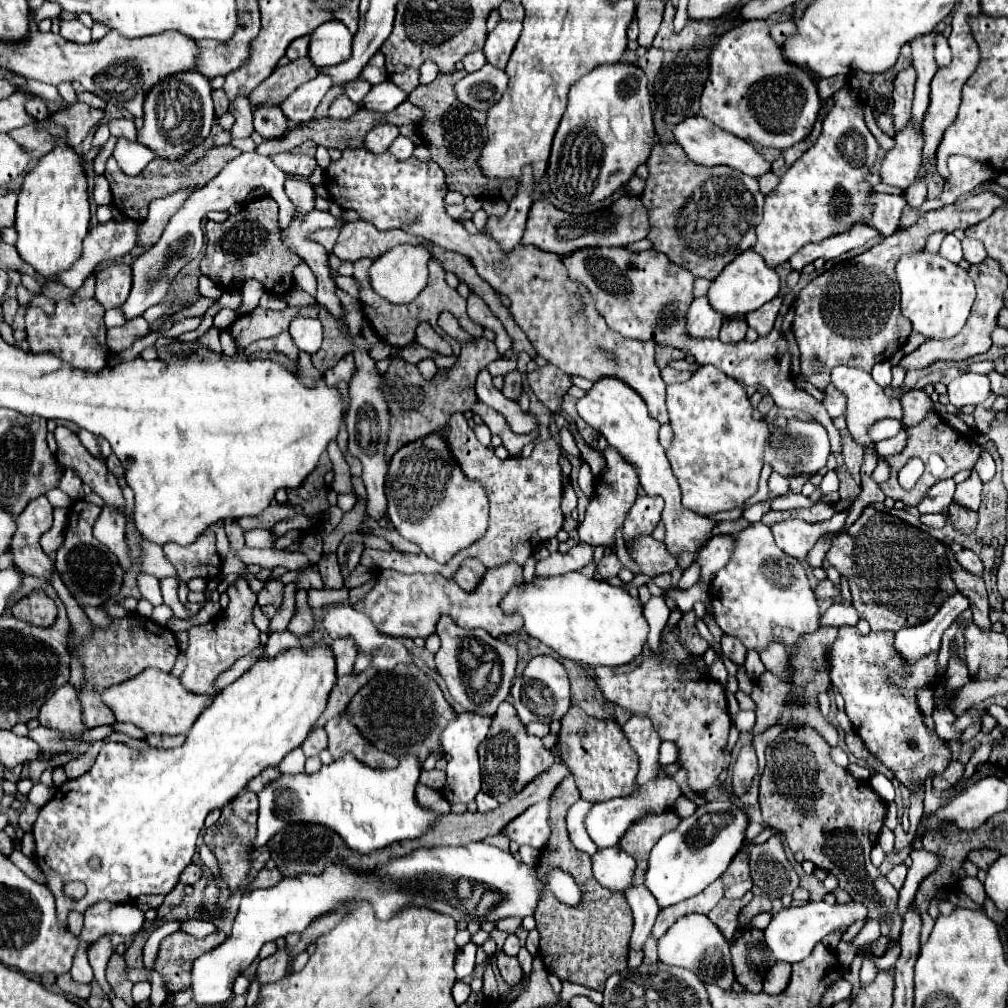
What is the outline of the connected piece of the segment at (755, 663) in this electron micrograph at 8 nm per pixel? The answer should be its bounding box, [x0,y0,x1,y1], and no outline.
[745,651,765,681]

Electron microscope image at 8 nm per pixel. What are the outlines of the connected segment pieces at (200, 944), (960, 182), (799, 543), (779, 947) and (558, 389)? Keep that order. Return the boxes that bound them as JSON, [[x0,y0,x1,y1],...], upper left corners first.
[[153,929,225,993],[939,155,997,205],[771,511,847,561],[765,901,867,963],[527,365,571,413]]

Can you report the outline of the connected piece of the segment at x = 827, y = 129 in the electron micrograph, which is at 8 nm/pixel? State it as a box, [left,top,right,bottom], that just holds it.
[753,87,879,267]

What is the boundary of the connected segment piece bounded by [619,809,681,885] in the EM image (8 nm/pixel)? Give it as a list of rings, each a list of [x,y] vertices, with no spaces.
[[[669,809],[659,815],[643,817],[639,823],[635,823],[631,827],[631,831],[625,833],[619,847],[623,847],[637,861],[633,885],[643,885],[643,873],[647,871],[647,859],[649,859],[653,845],[659,841],[659,837],[665,831],[675,829],[679,825],[679,821],[681,821],[681,817]]]

